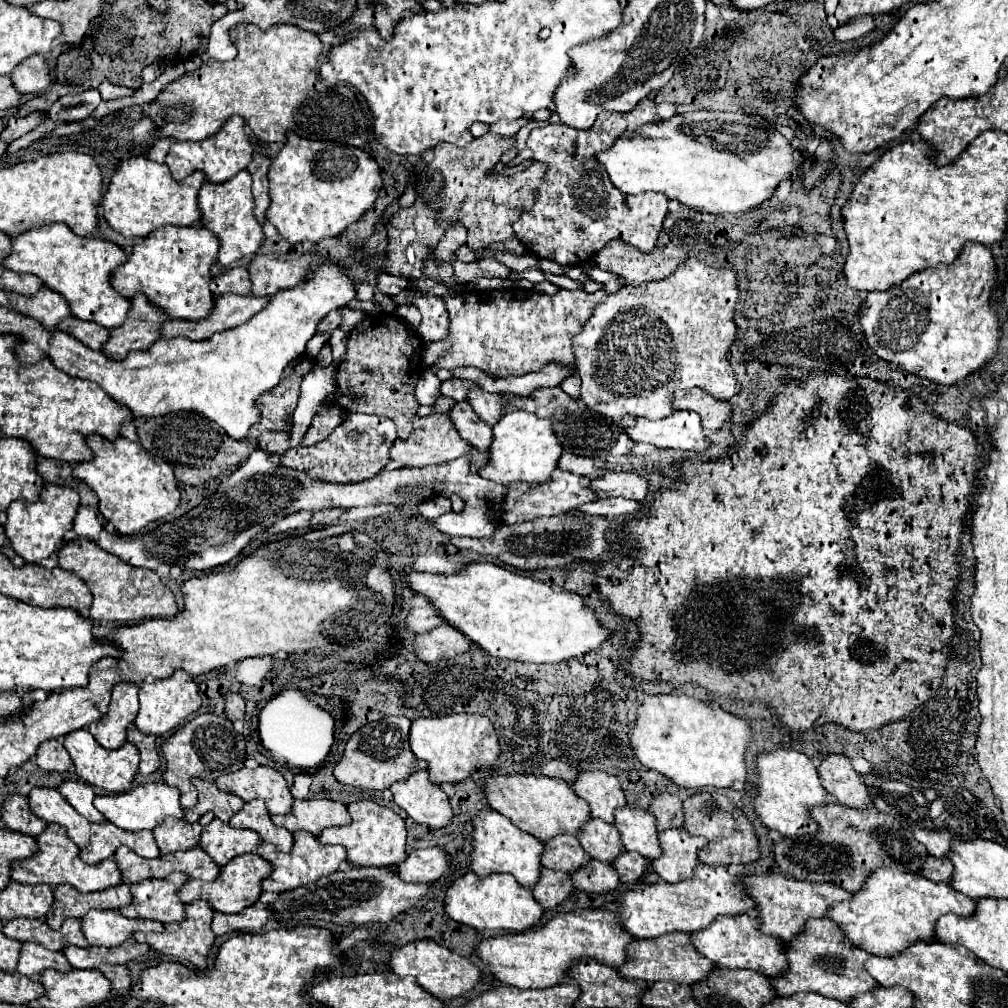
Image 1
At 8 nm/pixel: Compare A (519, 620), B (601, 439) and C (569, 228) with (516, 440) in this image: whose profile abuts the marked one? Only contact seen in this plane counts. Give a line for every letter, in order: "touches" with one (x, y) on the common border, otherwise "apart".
A: apart
B: touches (543, 418)
C: apart

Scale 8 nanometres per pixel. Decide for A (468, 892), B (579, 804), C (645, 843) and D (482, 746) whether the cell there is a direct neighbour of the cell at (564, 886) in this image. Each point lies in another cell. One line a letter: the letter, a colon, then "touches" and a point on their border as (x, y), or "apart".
A: touches (535, 899)
B: apart
C: apart
D: apart

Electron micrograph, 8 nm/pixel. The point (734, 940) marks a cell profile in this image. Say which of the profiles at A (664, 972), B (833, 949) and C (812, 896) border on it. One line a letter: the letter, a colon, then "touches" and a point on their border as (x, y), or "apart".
A: touches (698, 951)
B: touches (786, 961)
C: touches (763, 931)

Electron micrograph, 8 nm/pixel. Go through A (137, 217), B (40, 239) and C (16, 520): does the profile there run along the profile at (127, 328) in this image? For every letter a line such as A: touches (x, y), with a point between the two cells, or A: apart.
A: apart
B: touches (126, 316)
C: apart

